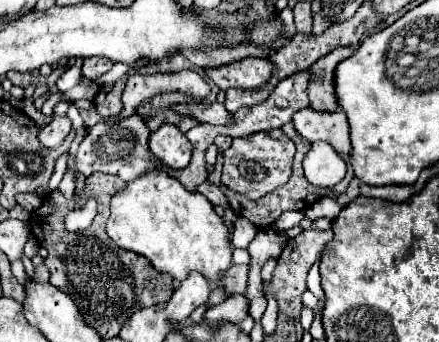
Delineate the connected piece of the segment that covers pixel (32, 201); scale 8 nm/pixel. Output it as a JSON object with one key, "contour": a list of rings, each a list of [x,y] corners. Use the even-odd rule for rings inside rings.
{"contour":[[[22,193],[22,195],[18,195],[16,201],[18,201],[18,205],[22,205],[30,213],[34,213],[42,205],[42,197],[36,193]]]}

